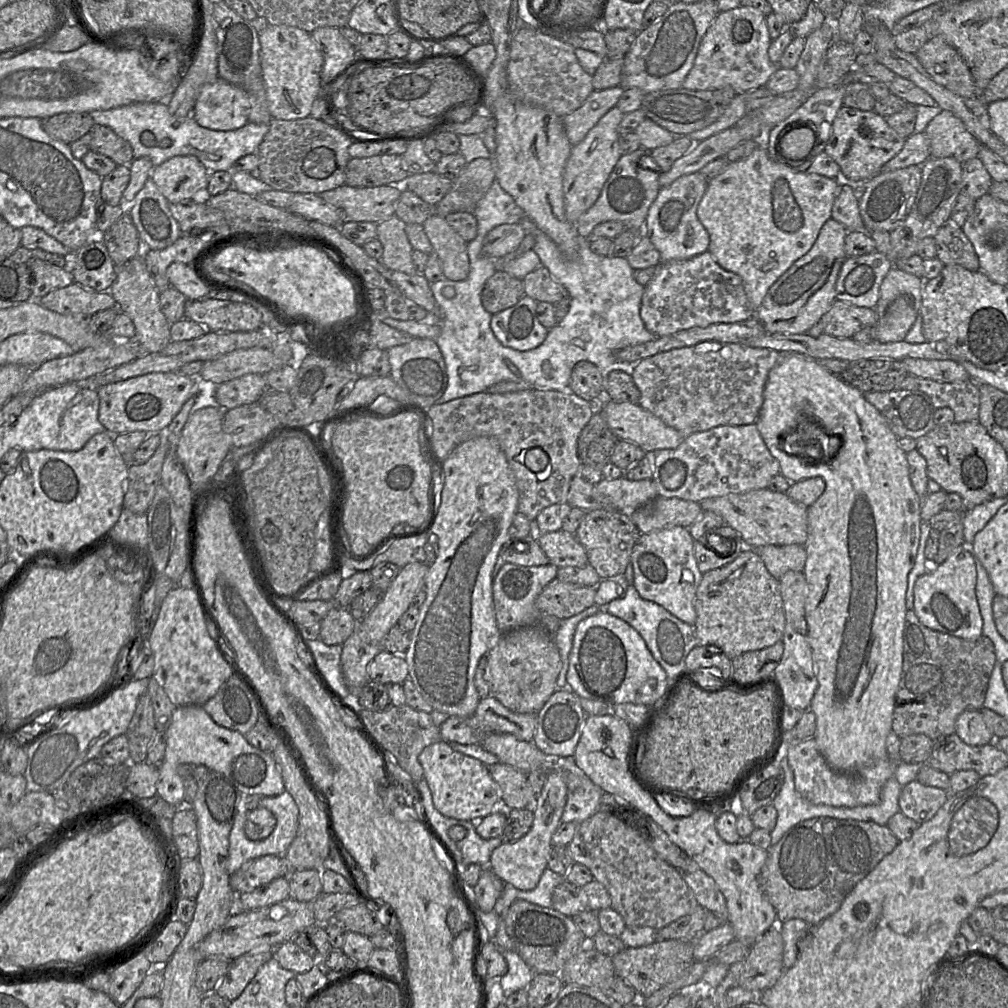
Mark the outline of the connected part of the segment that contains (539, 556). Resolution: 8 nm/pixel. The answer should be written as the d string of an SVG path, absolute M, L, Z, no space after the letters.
M531 536L516 541L508 540L501 550L501 556L506 562L521 566L540 566L550 563L537 540Z

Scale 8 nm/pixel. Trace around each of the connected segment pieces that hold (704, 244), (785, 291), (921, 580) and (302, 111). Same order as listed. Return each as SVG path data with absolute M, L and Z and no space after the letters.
M699 171L681 176L669 186L661 188L656 199L650 206L643 228L643 234L649 238L660 253L662 263L671 260L690 259L708 251L709 235L697 218L697 207L707 189L708 180Z
M829 219L822 226L811 249L796 260L767 291L755 313L770 334L804 334L817 324L836 300L836 282L847 256L844 249L847 229Z
M964 546L956 548L933 572L920 576L914 585L914 612L927 628L966 640L976 640L982 634L975 586L976 563L973 554Z
M259 17L258 26L260 64L272 118L289 121L310 117L312 105L321 95L322 52L311 34L305 30L266 24Z

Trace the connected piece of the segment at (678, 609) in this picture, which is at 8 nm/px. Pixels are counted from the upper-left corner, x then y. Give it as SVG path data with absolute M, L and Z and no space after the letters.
M664 528L641 534L633 547L630 559L633 565L634 587L639 595L661 605L692 626L696 621L694 598L703 576L694 555L694 543L689 528Z

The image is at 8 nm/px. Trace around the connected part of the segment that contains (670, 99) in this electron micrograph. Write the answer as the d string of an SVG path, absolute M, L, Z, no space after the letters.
M730 87L712 91L693 91L684 88L658 90L644 95L640 109L646 118L662 128L676 136L686 136L715 122L737 95L738 93Z

